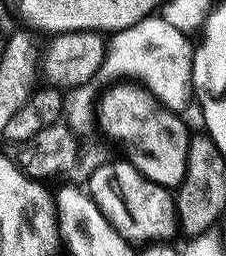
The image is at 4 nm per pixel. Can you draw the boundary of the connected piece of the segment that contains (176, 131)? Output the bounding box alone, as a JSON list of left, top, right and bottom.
[96,80,191,188]

